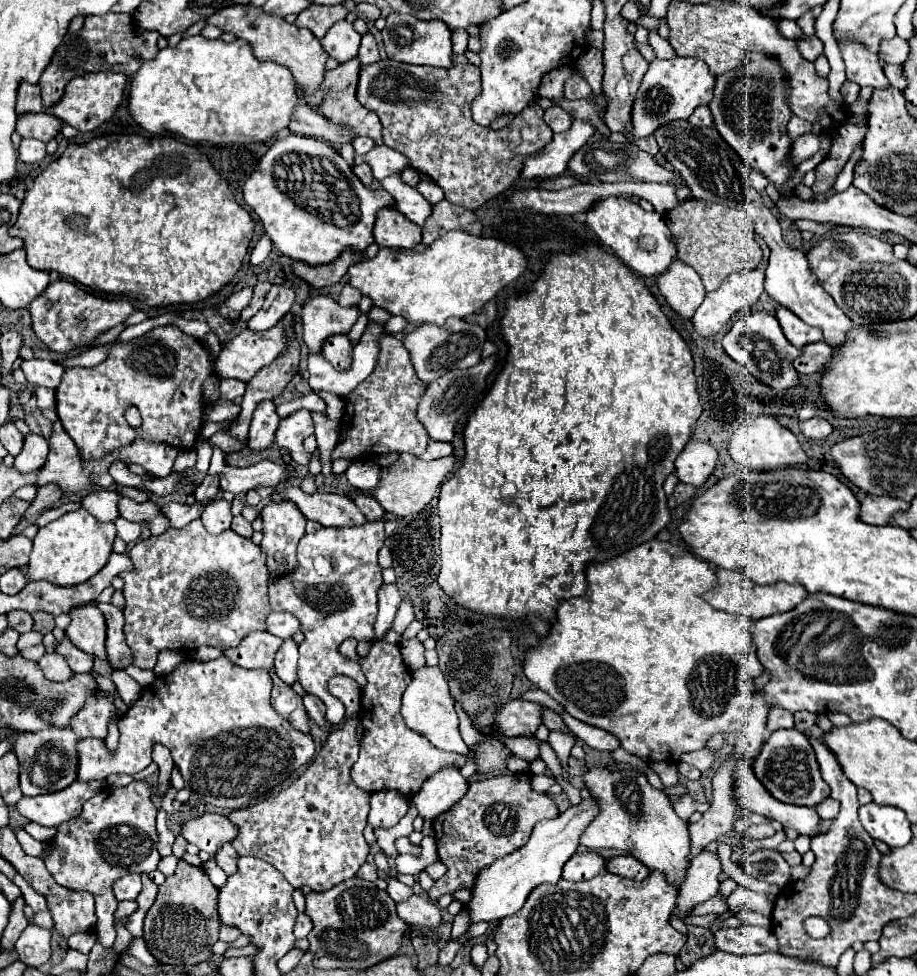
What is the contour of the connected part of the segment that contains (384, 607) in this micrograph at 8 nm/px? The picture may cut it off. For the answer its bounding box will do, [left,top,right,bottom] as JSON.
[375,585,401,641]

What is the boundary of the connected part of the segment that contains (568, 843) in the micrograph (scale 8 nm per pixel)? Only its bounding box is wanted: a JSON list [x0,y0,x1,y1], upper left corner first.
[463,797,599,923]

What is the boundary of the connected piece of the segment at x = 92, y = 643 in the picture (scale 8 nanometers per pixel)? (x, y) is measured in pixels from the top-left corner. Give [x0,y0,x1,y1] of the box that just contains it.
[65,605,107,661]

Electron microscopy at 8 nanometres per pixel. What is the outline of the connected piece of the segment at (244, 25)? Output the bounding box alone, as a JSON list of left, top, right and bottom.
[207,5,327,107]

